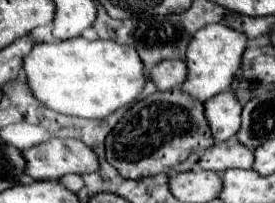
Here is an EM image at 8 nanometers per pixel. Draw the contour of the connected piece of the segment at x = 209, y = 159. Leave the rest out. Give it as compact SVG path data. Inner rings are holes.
M236 137L216 143L210 147L198 161L202 169L210 169L216 173L224 173L226 169L232 169L238 165L238 169L250 169L254 165L254 153L246 149L242 143L238 143ZM222 165L222 167L220 167Z

